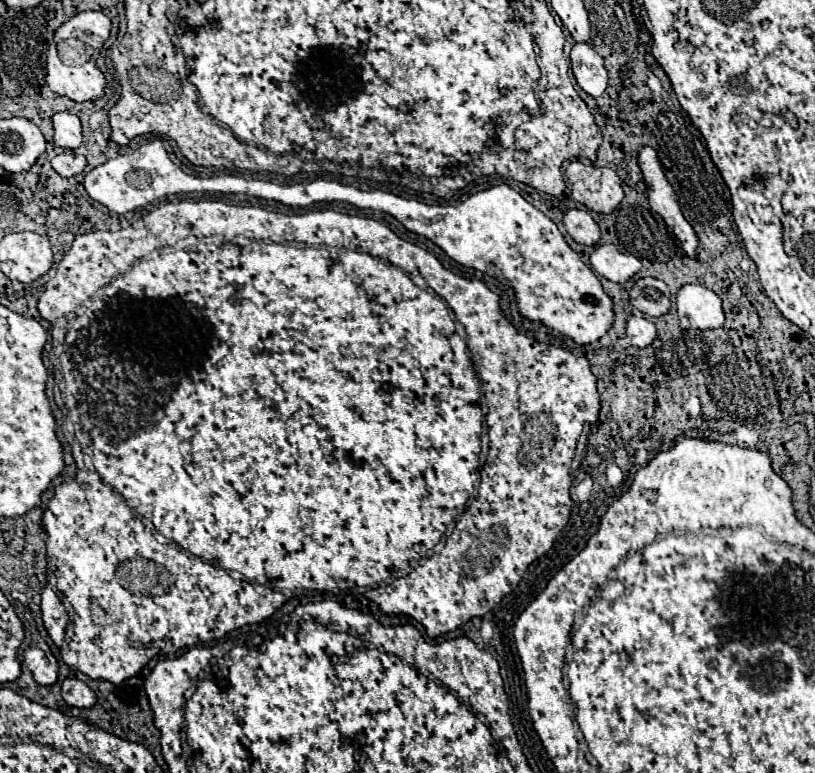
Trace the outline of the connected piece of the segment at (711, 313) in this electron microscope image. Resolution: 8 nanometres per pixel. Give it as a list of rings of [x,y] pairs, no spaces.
[[[687,284],[677,292],[677,314],[683,330],[715,330],[725,322],[721,298],[699,284]]]

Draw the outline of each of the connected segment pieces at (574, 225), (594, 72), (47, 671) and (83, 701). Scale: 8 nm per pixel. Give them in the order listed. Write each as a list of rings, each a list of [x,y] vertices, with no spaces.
[[[577,208],[569,210],[565,214],[565,218],[563,218],[563,224],[565,224],[567,232],[573,236],[573,240],[579,242],[579,244],[593,246],[601,238],[601,232],[599,232],[597,222],[585,210],[577,210]]]
[[[575,44],[571,50],[571,68],[577,84],[593,98],[599,98],[607,88],[607,70],[603,58],[591,44]]]
[[[27,648],[23,658],[25,658],[25,664],[31,670],[37,684],[51,686],[57,682],[57,670],[59,668],[57,668],[57,660],[53,654],[45,654],[39,648]]]
[[[67,678],[61,686],[61,696],[69,706],[91,708],[95,704],[93,690],[79,678]]]

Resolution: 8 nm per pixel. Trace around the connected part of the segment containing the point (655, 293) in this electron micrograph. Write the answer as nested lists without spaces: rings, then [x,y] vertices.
[[[641,278],[631,288],[629,302],[647,316],[663,316],[669,310],[669,288],[657,278]]]

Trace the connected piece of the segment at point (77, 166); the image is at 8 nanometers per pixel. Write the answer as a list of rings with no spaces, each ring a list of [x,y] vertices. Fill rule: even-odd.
[[[63,152],[55,156],[51,164],[53,164],[53,170],[63,178],[73,178],[87,168],[87,160],[81,154],[73,154],[73,152]]]

